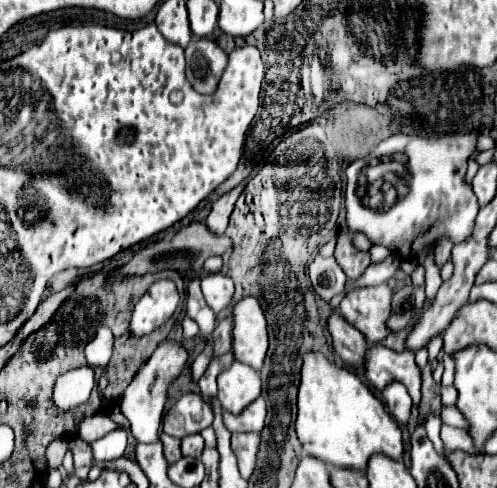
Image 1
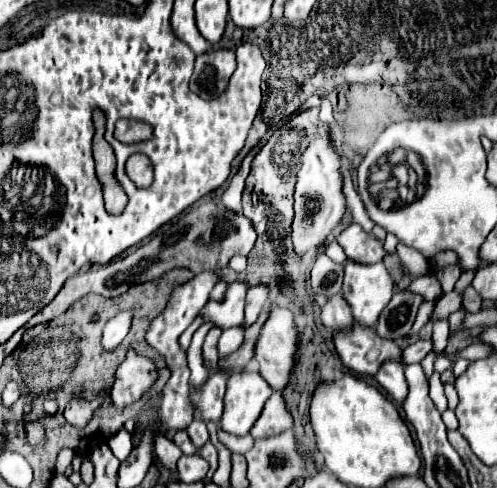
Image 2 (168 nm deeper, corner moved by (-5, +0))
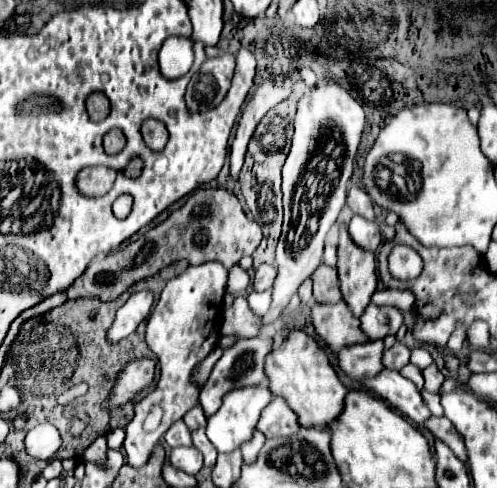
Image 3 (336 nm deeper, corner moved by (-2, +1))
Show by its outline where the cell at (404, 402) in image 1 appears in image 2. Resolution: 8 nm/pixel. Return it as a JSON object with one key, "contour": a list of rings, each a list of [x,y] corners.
{"contour":[[[387,359],[381,369],[377,371],[375,379],[377,383],[397,401],[403,403],[405,395],[407,395],[407,383],[405,383],[405,375],[403,375],[403,365],[397,363],[395,359]]]}

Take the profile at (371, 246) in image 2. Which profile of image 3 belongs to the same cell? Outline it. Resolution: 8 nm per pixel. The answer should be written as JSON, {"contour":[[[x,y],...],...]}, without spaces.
{"contour":[[[352,216],[350,224],[348,224],[348,232],[350,232],[350,238],[360,248],[370,250],[370,252],[376,252],[380,242],[382,242],[382,234],[380,234],[378,224],[376,222],[368,222],[362,216]]]}

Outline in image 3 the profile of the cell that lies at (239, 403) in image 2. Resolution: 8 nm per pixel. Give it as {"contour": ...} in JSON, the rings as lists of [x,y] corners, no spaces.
{"contour":[[[264,384],[258,386],[246,386],[246,388],[236,388],[230,390],[224,398],[222,398],[222,406],[220,410],[208,418],[208,428],[206,434],[210,438],[210,442],[216,446],[218,452],[230,452],[236,450],[240,444],[248,442],[252,438],[252,432],[258,424],[260,412],[266,408],[266,404],[272,400],[272,394],[268,392],[268,388]]]}

